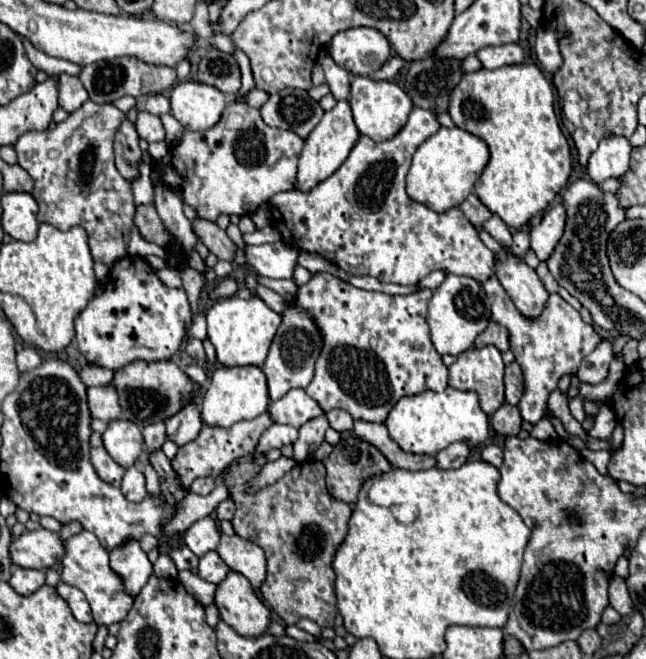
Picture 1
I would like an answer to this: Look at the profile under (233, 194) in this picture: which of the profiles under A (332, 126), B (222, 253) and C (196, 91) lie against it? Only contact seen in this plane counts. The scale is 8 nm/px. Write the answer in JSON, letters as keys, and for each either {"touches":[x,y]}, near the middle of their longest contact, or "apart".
{"A":{"touches":[297,164]},"B":{"touches":[207,219]},"C":{"touches":[213,125]}}

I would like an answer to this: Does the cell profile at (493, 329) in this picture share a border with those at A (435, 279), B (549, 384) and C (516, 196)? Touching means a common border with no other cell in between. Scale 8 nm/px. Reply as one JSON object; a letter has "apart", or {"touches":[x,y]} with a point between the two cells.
{"A":"apart","B":{"touches":[505,328]},"C":"apart"}

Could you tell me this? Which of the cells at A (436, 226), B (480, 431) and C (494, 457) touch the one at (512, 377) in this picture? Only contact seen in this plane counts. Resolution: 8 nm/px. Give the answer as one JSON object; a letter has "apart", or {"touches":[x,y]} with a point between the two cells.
{"A":"apart","B":"apart","C":"apart"}

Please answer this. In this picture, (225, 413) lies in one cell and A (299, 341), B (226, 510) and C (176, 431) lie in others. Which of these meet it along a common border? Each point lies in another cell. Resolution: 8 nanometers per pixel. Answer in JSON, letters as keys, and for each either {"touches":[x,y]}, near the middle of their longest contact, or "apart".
{"A":{"touches":[266,382]},"B":"apart","C":{"touches":[200,412]}}

